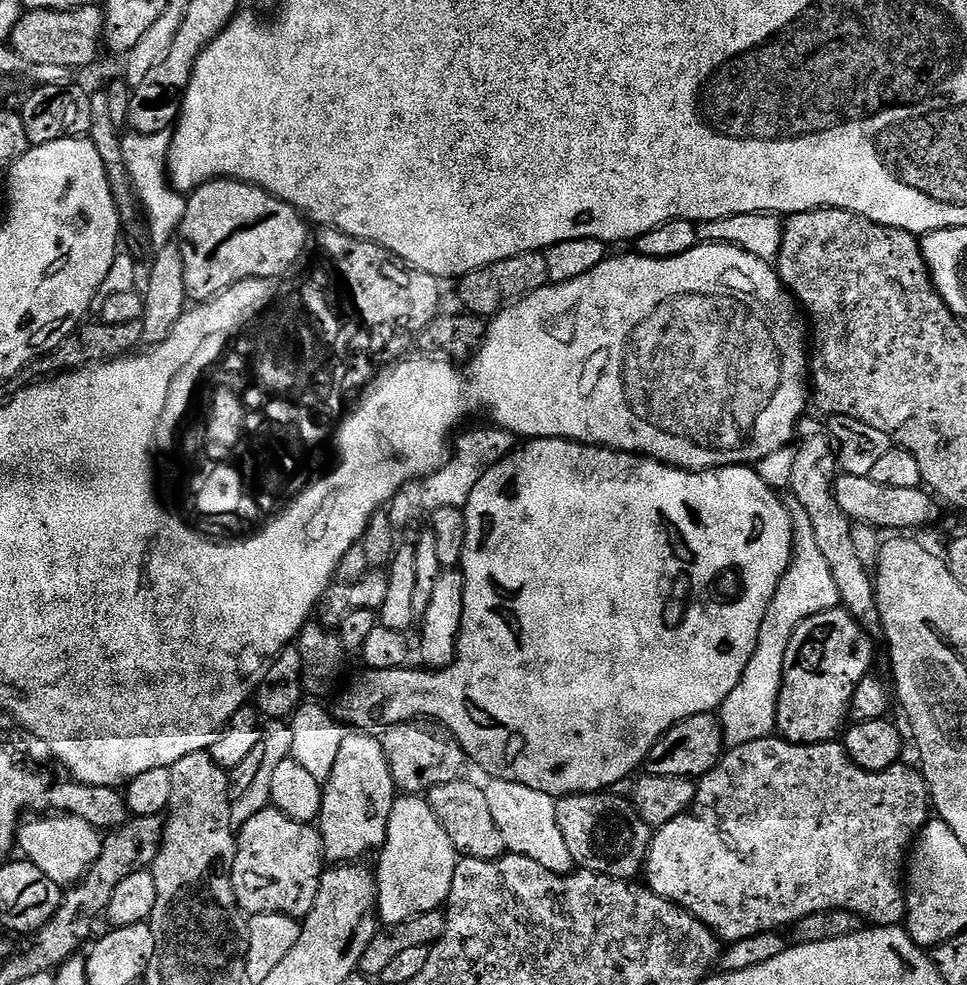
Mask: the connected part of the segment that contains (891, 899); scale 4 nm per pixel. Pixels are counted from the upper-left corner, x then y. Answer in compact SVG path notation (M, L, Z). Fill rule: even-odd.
M769 738L758 742L746 742L737 748L729 747L720 759L718 767L699 777L692 807L678 818L666 822L666 826L655 829L652 845L648 848L648 857L644 859L642 876L643 879L648 879L645 880L646 887L672 904L685 908L691 916L701 920L724 942L735 942L742 938L750 938L754 934L784 930L787 924L788 927L794 926L810 914L835 908L853 912L861 921L872 926L891 928L899 925L906 916L906 888L902 883L906 876L906 857L916 837L920 835L920 829L930 819L928 783L923 775L913 768L907 768L904 762L897 762L885 772L867 772L848 757L848 751L840 742L791 744L783 738Z

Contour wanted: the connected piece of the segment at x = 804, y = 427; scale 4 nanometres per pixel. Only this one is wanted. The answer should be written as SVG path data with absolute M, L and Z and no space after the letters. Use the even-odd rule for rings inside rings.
M805 418L796 425L794 437L794 474L790 478L790 495L802 502L802 510L810 517L814 525L814 539L830 565L830 574L834 574L834 583L838 585L840 602L857 622L869 634L879 633L880 611L876 605L876 586L873 573L862 566L854 550L853 521L838 506L836 501L836 477L838 465L836 448L832 445L832 436L828 433L828 425L823 419Z

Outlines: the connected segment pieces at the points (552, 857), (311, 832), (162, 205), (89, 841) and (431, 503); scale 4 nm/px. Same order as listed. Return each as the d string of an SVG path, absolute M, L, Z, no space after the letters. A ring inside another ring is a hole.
M489 779L487 783L483 785L486 803L502 834L505 849L513 856L525 856L530 862L538 862L538 866L546 866L546 870L559 876L573 871L572 855L562 838L562 830L558 830L556 800L542 794L542 790L530 790L530 786L518 782Z
M269 806L254 818L247 820L239 829L236 837L236 857L232 867L232 885L241 912L249 917L258 914L286 914L303 918L314 910L314 902L318 898L320 879L326 871L324 859L324 843L319 831L311 823L303 820L292 820L275 806Z
M169 131L162 134L138 135L127 133L122 138L122 158L136 194L136 202L142 213L142 220L148 223L148 240L153 249L159 250L173 243L184 221L188 201L185 193L176 191L168 179L168 155L172 137Z
M41 815L39 817L41 820L25 819L16 833L16 844L19 851L20 848L24 851L21 852L23 859L38 866L38 870L42 870L42 874L46 874L50 882L61 886L71 886L78 883L88 873L90 866L94 866L94 862L98 862L98 854L102 854L104 845L102 832L101 829L90 826L90 822L77 816L50 815Z
M495 426L482 430L472 430L453 443L451 454L444 463L421 483L421 509L427 513L447 506L463 508L468 504L474 487L482 480L486 470L511 453L516 446L516 438L511 432Z

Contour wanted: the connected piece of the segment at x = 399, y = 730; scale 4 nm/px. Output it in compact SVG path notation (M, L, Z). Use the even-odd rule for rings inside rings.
M427 718L406 724L392 724L383 729L379 741L384 747L390 774L401 793L426 794L434 786L446 786L446 782L461 779L463 772L460 771L466 765L466 757L454 734L443 724Z

